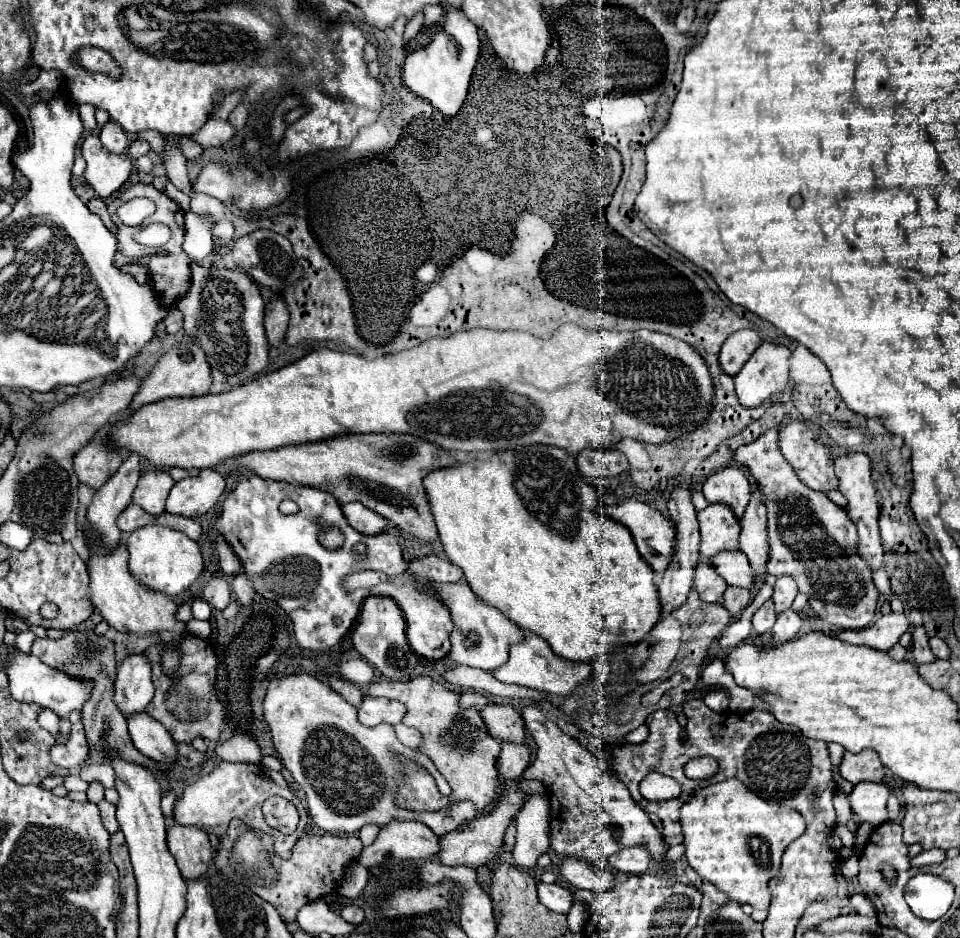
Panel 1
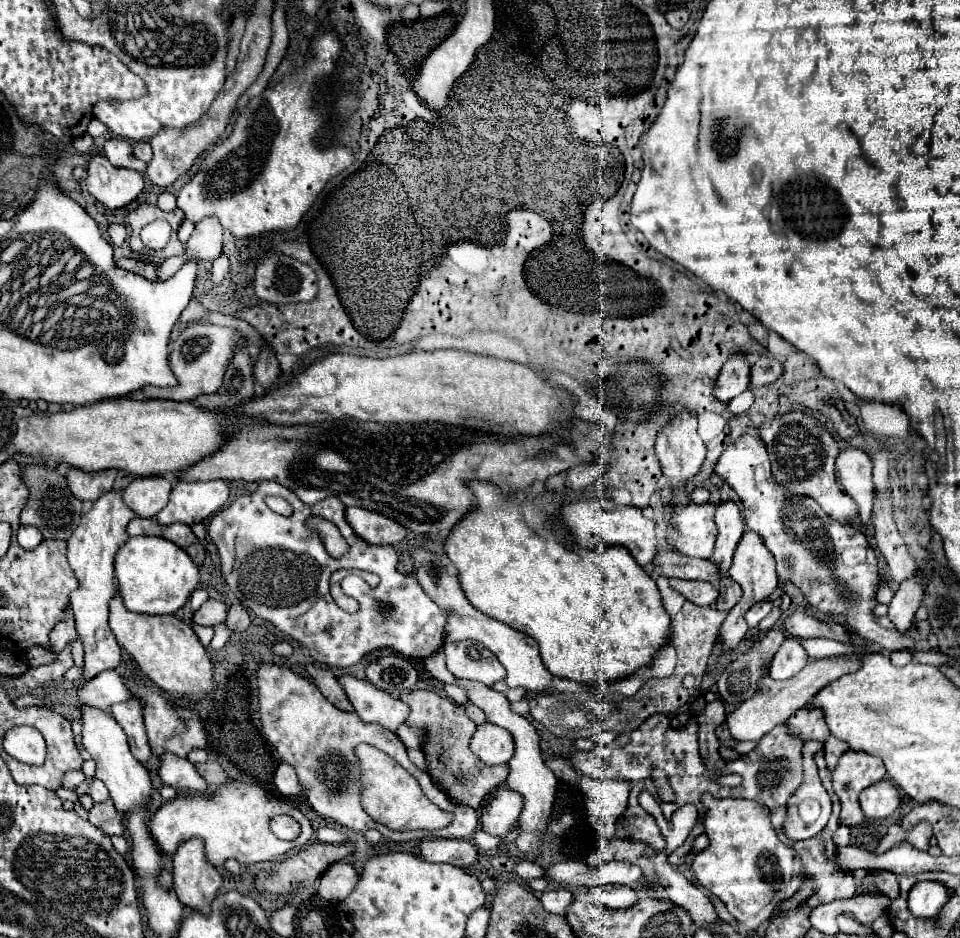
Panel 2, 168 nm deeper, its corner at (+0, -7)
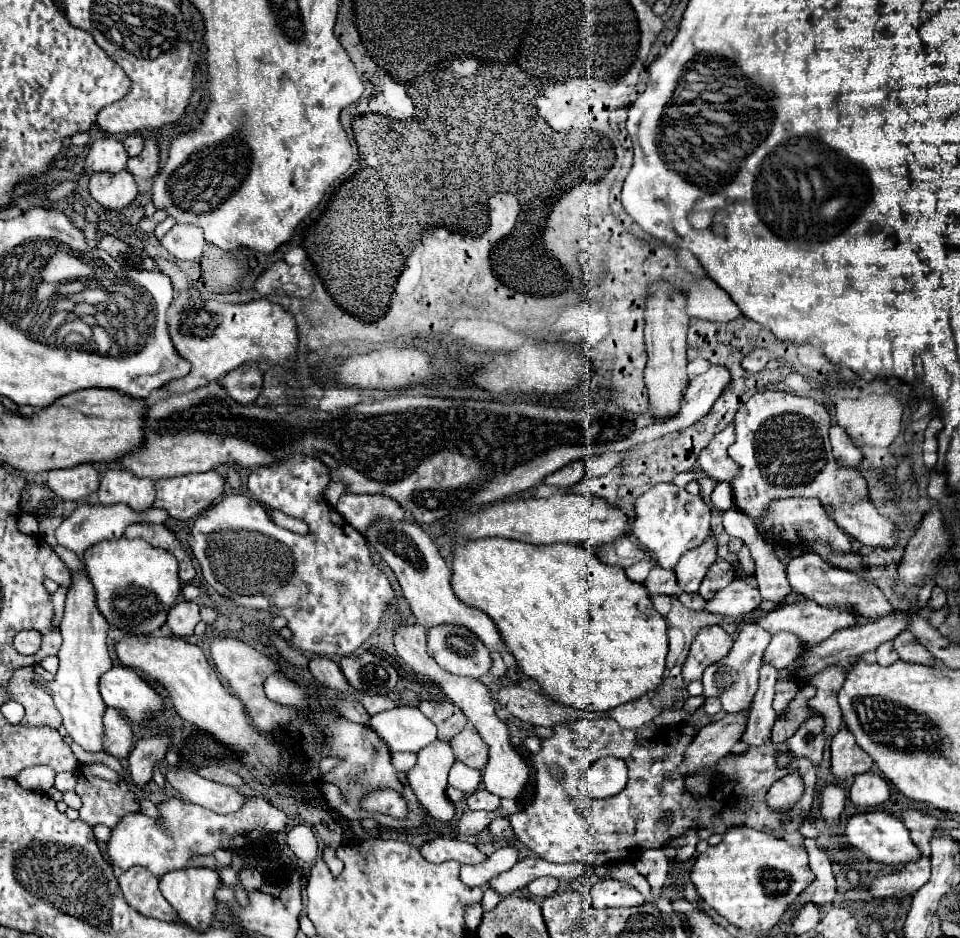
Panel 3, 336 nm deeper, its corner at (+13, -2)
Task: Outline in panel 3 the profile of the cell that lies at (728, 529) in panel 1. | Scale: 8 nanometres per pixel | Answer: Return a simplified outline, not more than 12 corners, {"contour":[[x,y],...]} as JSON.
{"contour":[[673,483],[635,503],[631,531],[673,569],[711,533],[711,507]]}

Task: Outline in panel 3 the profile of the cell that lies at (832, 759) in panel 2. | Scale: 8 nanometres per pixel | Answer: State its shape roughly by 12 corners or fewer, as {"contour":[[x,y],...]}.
{"contour":[[843,665],[811,679],[817,695],[809,701],[825,719],[823,737],[841,729],[837,691],[845,679]]}

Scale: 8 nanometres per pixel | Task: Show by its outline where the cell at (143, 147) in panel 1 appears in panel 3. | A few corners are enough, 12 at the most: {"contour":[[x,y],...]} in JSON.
{"contour":[[129,135],[123,141],[129,157],[143,151],[143,137]]}

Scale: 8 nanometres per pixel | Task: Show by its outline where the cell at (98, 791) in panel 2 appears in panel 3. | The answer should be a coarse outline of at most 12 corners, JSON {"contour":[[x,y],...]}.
{"contour":[[57,773],[55,787],[73,791],[77,785],[75,773]]}

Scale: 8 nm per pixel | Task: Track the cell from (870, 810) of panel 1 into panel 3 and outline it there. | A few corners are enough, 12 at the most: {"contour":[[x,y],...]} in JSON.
{"contour":[[877,773],[855,777],[849,797],[859,809],[879,809],[889,785]]}

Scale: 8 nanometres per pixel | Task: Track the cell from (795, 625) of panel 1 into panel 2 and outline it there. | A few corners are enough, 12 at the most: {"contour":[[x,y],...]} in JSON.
{"contour":[[786,638],[770,666],[774,680],[792,678],[808,664],[798,638]]}

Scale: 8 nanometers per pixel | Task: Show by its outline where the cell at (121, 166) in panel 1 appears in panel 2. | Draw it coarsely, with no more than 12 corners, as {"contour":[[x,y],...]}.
{"contour":[[104,156],[88,166],[86,186],[106,208],[140,196],[140,172],[112,166]]}

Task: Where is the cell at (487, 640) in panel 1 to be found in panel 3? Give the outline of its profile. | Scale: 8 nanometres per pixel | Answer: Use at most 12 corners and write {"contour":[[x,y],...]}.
{"contour":[[463,627],[427,633],[431,657],[449,673],[483,677],[491,655]]}

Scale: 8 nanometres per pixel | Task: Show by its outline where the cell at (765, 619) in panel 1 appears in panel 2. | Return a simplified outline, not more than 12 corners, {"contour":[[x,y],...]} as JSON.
{"contour":[[758,602],[748,614],[746,622],[750,628],[756,628],[758,622],[772,610],[772,604]]}

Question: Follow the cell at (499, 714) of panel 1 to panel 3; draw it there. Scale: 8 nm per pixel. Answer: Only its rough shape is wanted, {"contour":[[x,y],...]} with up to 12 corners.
{"contour":[[473,727],[451,739],[455,757],[479,769],[489,749]]}

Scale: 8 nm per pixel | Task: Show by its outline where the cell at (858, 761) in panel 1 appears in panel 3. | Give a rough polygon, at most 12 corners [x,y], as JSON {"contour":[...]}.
{"contour":[[841,729],[831,741],[831,773],[853,779],[873,767],[855,737]]}

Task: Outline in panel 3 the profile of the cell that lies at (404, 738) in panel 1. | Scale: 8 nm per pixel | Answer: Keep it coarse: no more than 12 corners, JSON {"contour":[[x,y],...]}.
{"contour":[[393,753],[393,767],[405,773],[417,763],[413,753]]}

